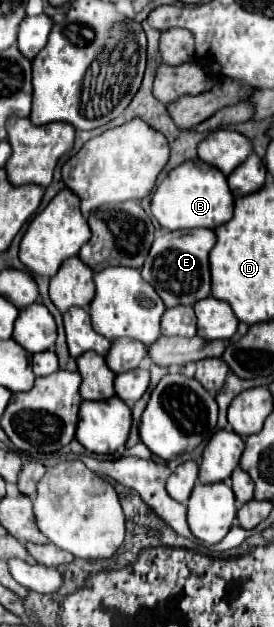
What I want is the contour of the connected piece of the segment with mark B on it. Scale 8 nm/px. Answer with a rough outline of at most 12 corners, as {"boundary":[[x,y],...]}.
{"boundary":[[188,160],[156,186],[168,230],[218,228],[234,216],[226,176]]}

